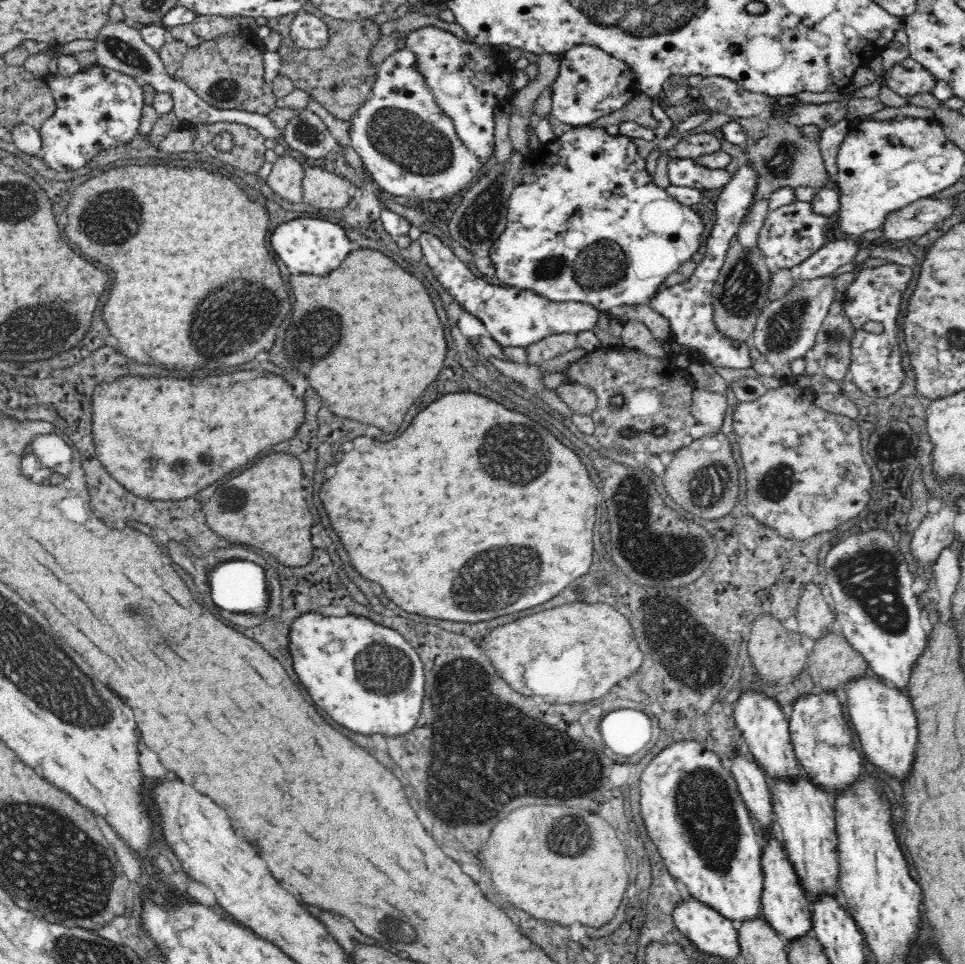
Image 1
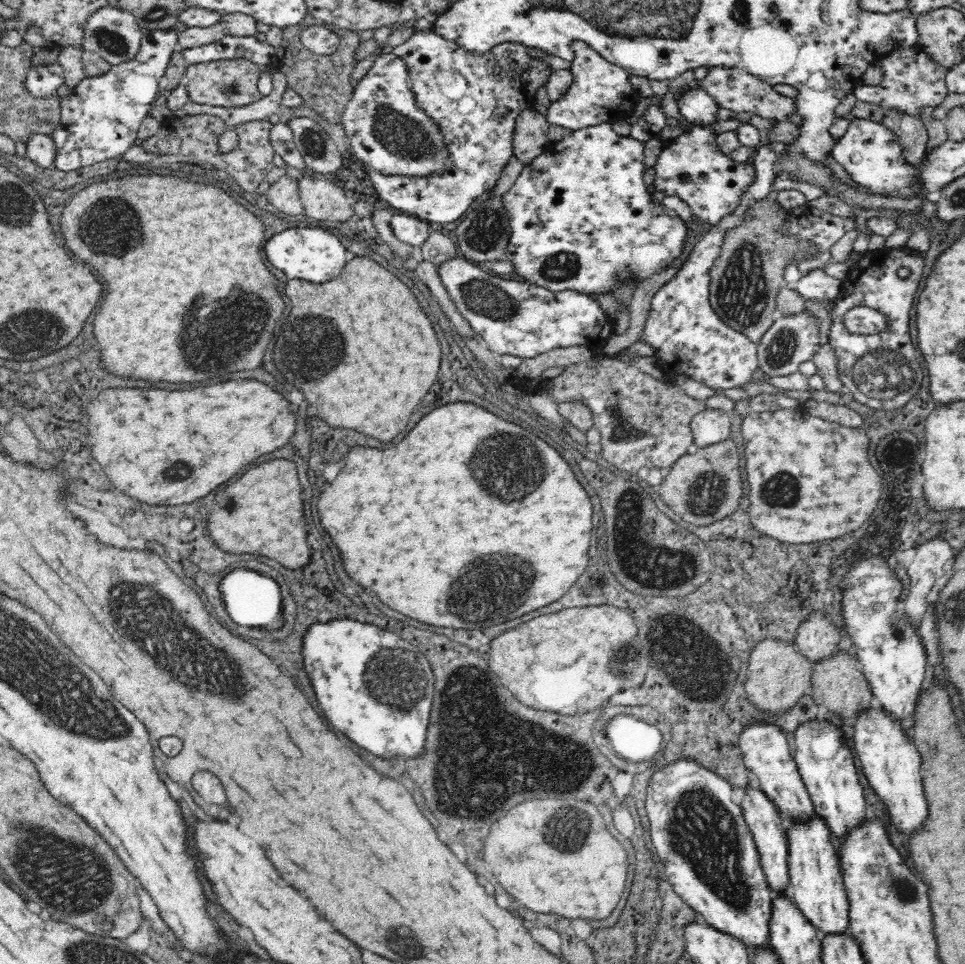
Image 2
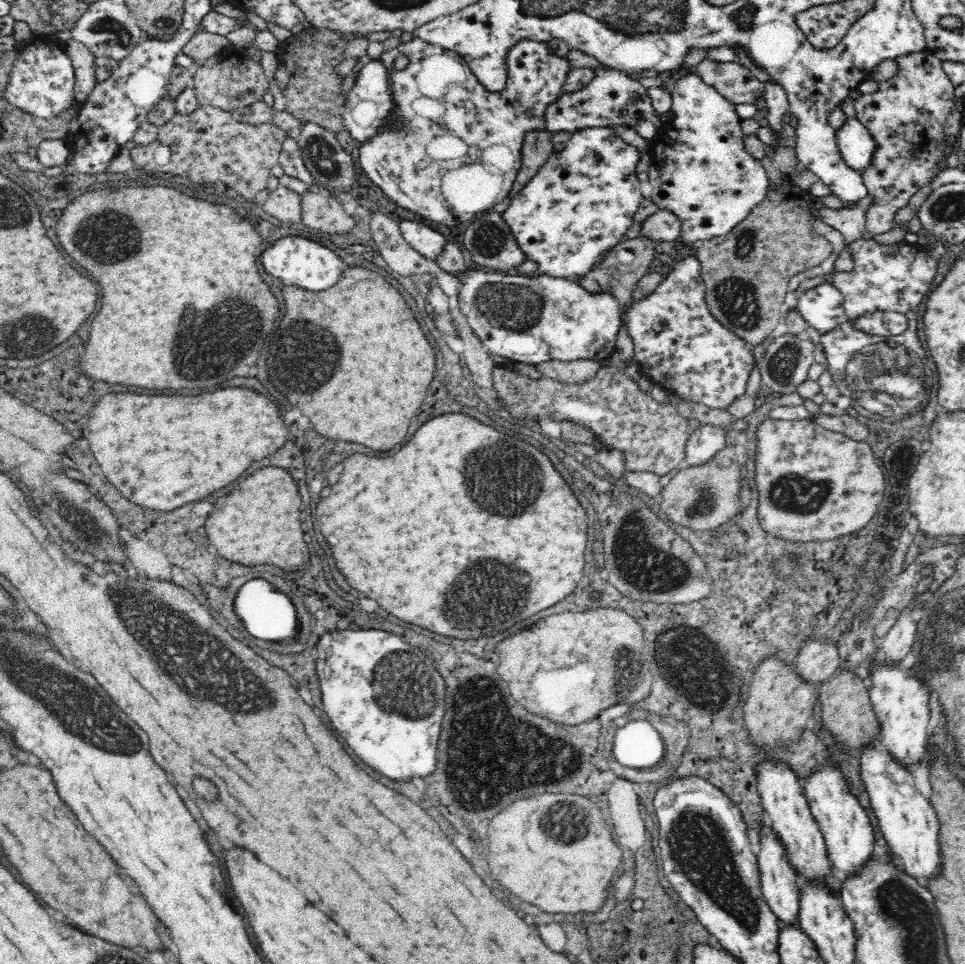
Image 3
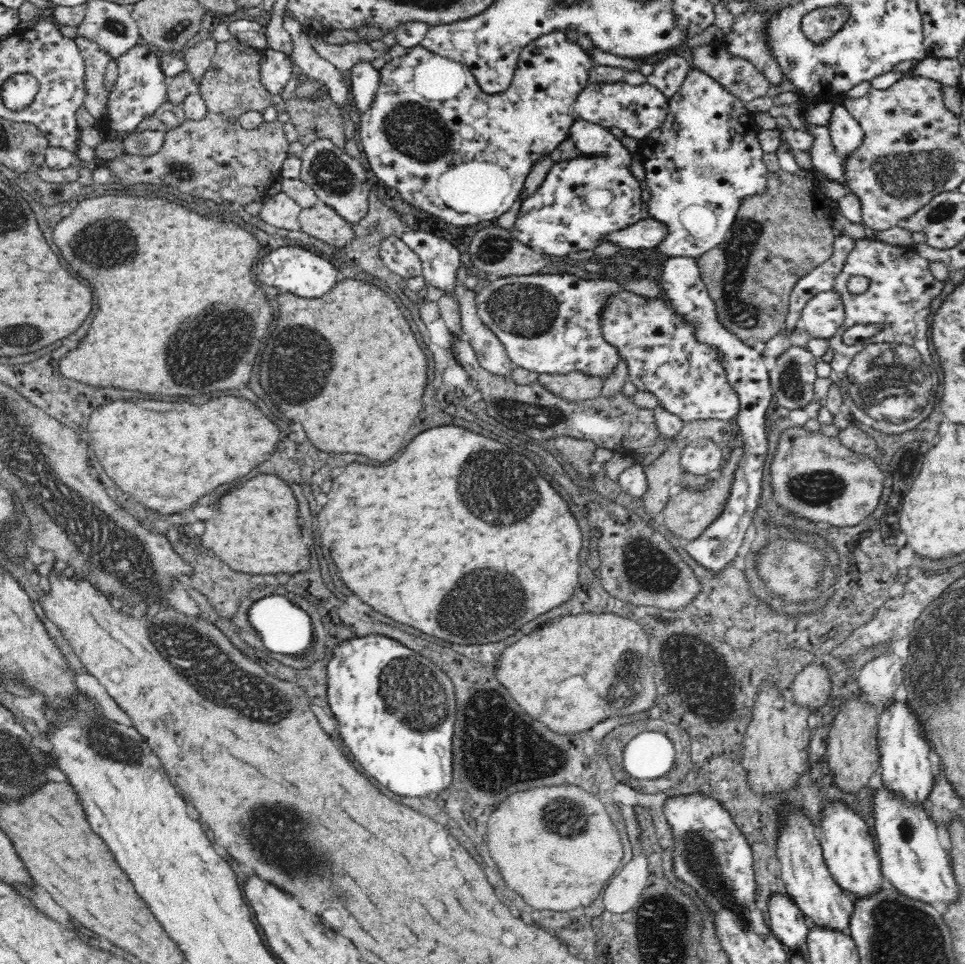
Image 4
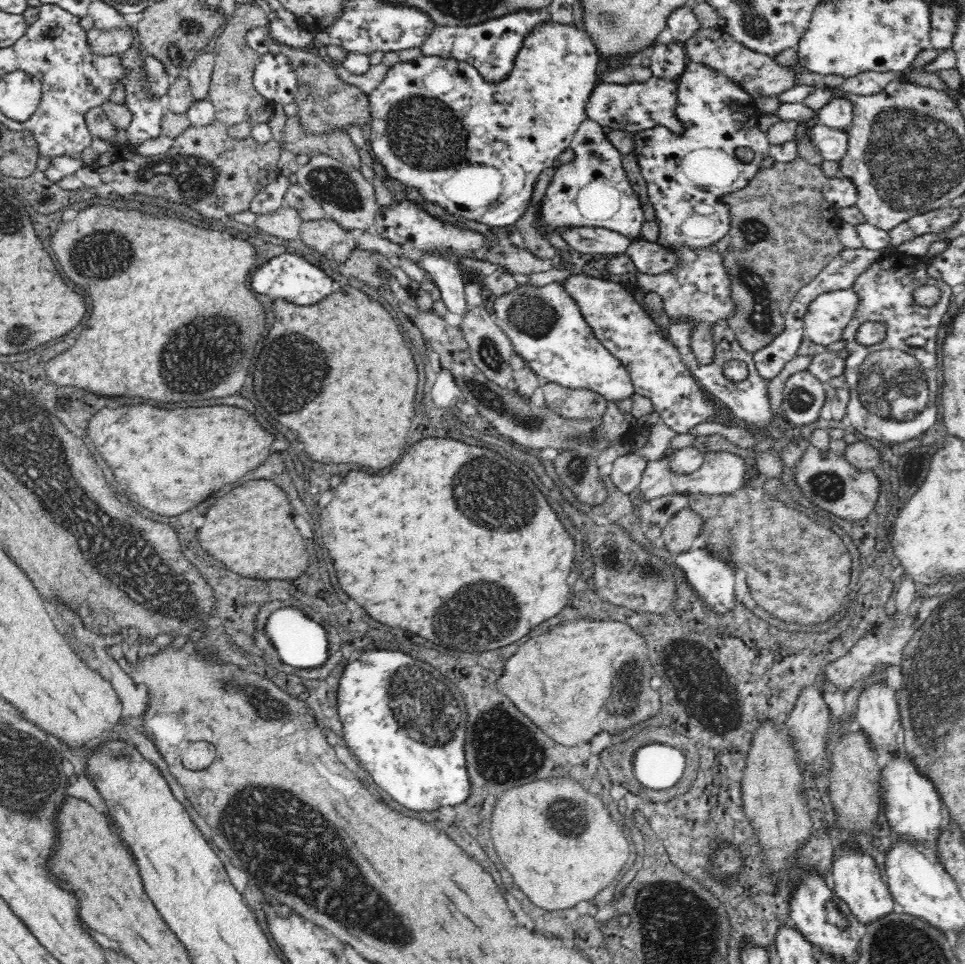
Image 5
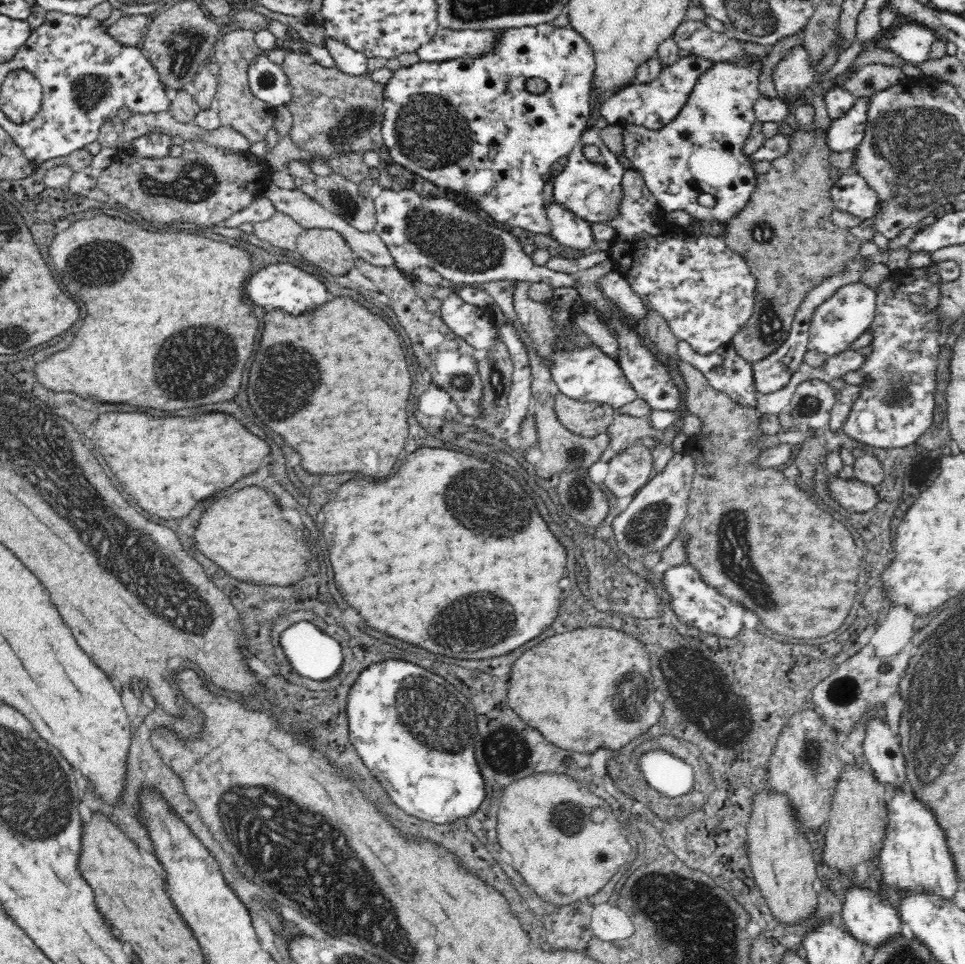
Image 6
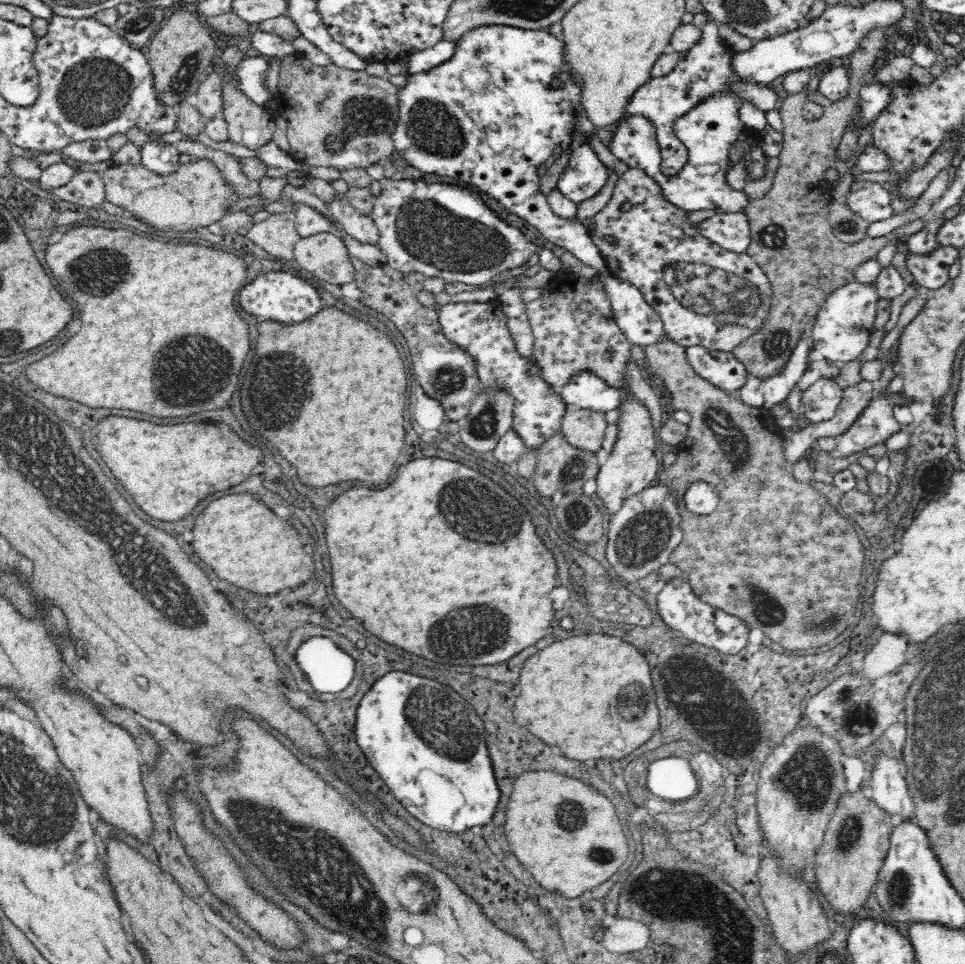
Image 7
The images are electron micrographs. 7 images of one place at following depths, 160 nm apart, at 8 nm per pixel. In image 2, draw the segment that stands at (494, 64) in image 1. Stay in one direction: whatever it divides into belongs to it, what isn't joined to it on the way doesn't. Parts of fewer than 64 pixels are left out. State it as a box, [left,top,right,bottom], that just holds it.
[358,31,554,224]

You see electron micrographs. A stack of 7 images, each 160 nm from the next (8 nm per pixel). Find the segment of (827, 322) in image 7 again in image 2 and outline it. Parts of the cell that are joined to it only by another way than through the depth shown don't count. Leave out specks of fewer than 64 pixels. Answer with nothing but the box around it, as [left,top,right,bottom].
[793,270,843,308]

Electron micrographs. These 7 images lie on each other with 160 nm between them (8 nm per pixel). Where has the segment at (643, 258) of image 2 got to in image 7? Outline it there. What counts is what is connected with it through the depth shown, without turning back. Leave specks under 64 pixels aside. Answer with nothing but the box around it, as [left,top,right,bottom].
[557,142,608,204]

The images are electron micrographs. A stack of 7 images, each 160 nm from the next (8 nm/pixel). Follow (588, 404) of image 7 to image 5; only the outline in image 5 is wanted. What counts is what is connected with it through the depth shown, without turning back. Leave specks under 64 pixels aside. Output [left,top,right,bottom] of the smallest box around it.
[491,282,635,402]

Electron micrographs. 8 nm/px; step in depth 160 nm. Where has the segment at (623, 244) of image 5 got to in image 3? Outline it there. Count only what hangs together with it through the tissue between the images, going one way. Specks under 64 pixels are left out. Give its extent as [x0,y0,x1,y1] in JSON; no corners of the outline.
[641,209,680,246]

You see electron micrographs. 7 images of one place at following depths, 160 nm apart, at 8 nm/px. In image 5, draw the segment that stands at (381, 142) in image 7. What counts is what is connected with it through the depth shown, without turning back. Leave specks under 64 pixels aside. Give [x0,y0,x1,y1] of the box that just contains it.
[280,44,372,135]

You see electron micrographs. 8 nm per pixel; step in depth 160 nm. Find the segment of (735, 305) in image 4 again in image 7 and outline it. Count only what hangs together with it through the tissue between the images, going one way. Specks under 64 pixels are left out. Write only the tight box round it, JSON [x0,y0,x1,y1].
[733,26,924,379]

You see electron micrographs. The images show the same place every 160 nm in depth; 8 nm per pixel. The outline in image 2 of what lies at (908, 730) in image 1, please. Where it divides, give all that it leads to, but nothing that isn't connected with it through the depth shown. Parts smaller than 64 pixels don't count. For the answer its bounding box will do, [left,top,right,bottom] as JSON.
[854,706,928,838]

